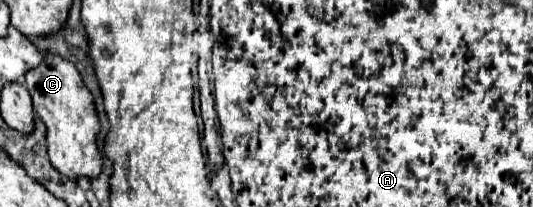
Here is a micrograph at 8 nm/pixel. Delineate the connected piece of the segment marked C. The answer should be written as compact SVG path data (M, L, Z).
M44 55L44 61L26 73L26 87L34 101L34 111L48 127L48 157L54 169L72 181L86 177L94 181L102 173L102 155L98 151L96 137L100 133L100 121L92 93L86 89L78 69L58 55Z

